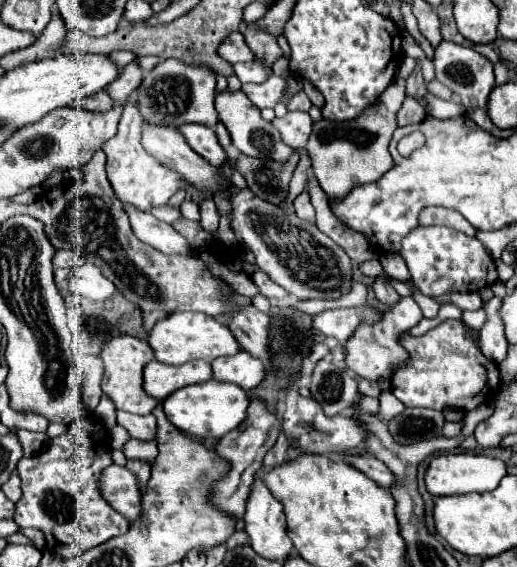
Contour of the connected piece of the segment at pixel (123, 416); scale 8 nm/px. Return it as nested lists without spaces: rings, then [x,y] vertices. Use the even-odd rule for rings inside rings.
[[[118,411],[118,425],[122,425],[134,439],[138,441],[154,441],[156,439],[156,417],[154,415],[132,415],[126,411]]]

